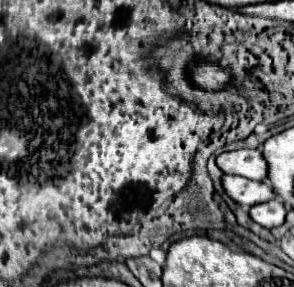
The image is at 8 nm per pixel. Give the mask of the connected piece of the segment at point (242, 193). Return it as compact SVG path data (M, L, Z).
M223 175L223 187L227 195L237 201L245 211L249 211L257 203L275 199L275 189L263 181L249 181L235 175Z

